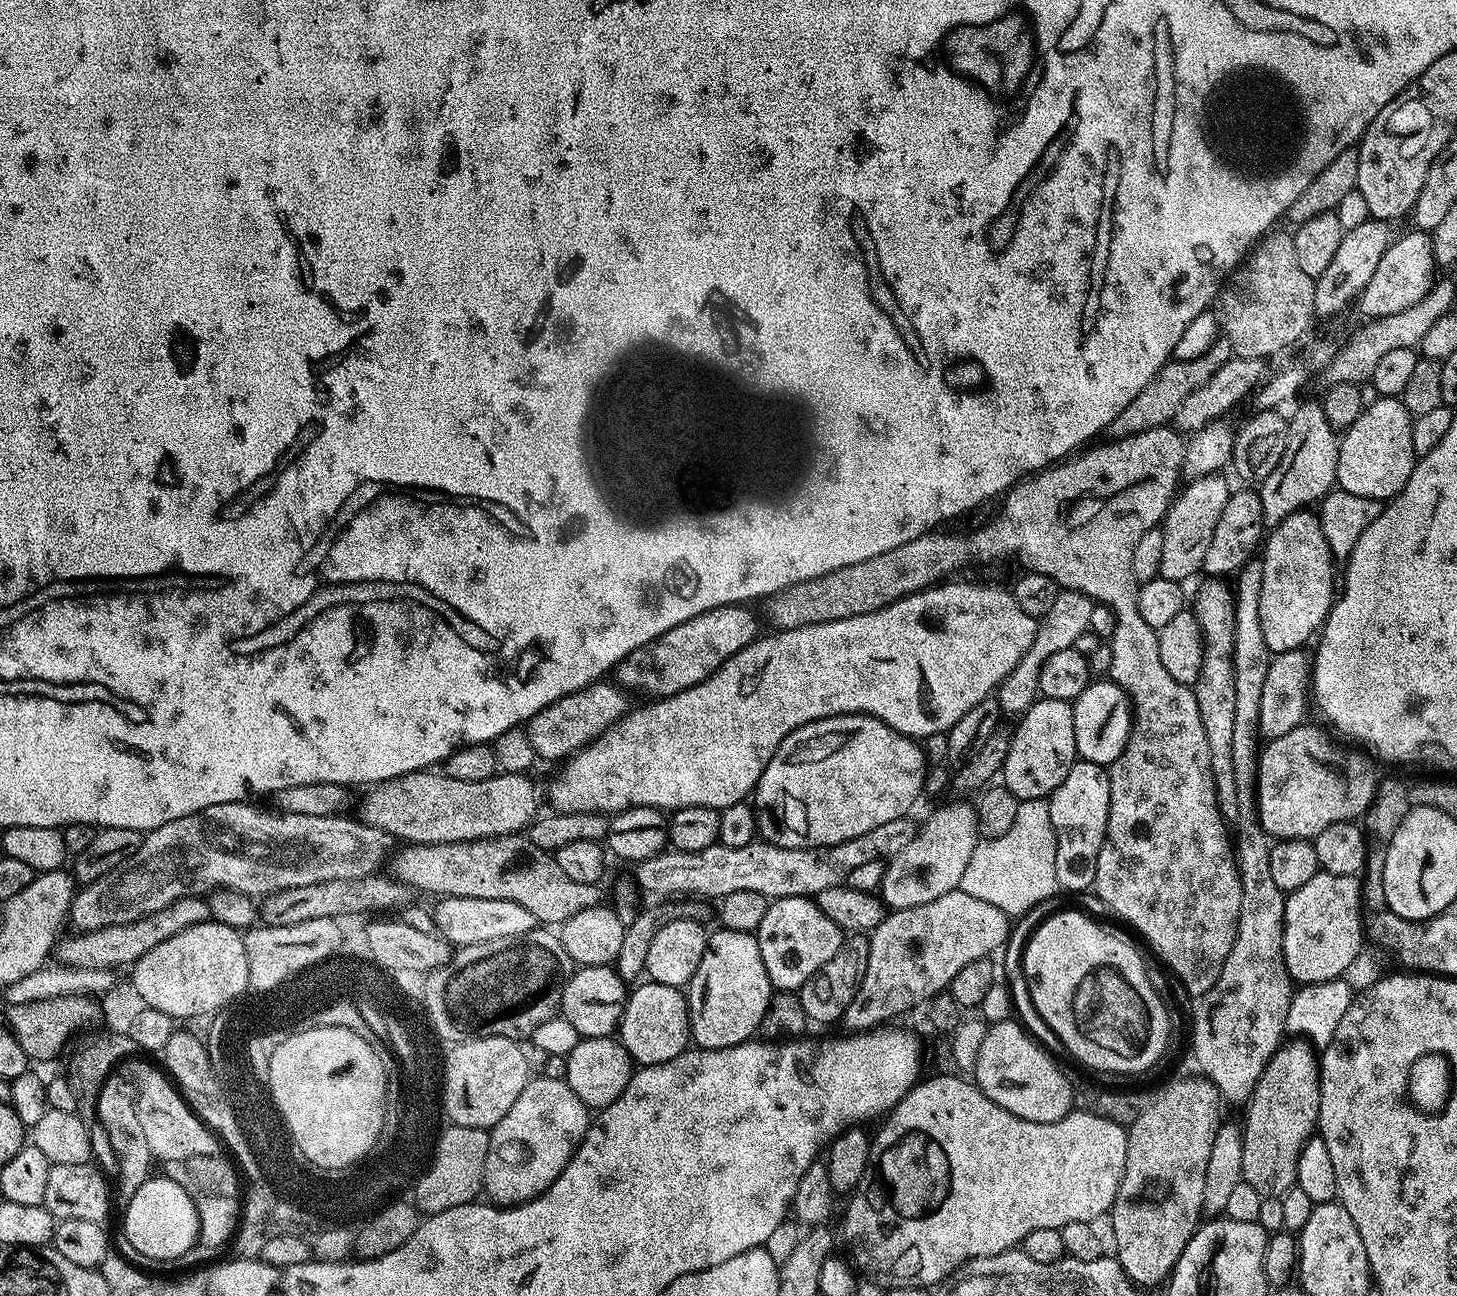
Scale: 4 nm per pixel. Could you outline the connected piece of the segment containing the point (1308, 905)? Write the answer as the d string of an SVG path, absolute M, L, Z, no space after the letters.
M1321 870L1306 882L1306 886L1298 886L1298 890L1287 893L1284 902L1284 961L1297 985L1341 979L1353 953L1365 940L1362 884L1357 877Z

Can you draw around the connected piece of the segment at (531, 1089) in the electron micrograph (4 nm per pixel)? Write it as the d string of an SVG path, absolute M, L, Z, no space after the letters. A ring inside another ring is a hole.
M543 1075L537 1080L529 1079L522 1094L518 1094L518 1099L514 1101L514 1106L510 1106L504 1117L490 1129L483 1186L486 1196L488 1192L487 1199L500 1206L515 1206L542 1195L555 1182L558 1174L562 1174L562 1170L576 1153L576 1147L582 1142L589 1123L590 1110L582 1102L582 1098L578 1098L578 1094L570 1090L567 1080L555 1080Z

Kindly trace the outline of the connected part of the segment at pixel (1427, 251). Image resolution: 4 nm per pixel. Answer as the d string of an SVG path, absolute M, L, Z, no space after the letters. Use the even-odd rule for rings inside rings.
M1411 230L1405 236L1398 235L1391 241L1388 249L1375 267L1363 290L1358 295L1360 312L1364 318L1377 320L1422 302L1422 298L1432 289L1434 283L1434 261L1432 259L1432 238L1427 231Z

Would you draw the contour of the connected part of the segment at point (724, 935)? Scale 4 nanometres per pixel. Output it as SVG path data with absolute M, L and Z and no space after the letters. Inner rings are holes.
M722 927L715 931L709 935L706 954L702 954L702 962L698 962L698 970L686 986L690 1040L700 1050L751 1041L774 993L755 935Z

